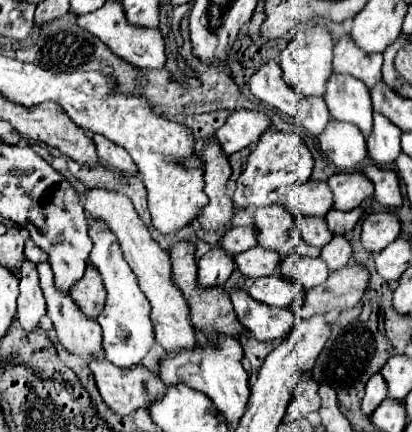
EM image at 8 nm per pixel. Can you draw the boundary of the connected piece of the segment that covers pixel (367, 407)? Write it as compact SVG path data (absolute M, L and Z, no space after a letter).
M380 372L372 374L372 378L366 384L366 396L362 398L362 412L372 414L386 396L388 396L388 386L384 378L380 376Z

